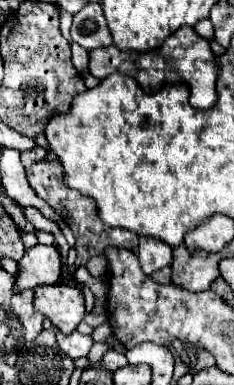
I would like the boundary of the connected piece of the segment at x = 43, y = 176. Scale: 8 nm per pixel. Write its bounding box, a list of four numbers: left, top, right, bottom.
[26,161,138,267]

